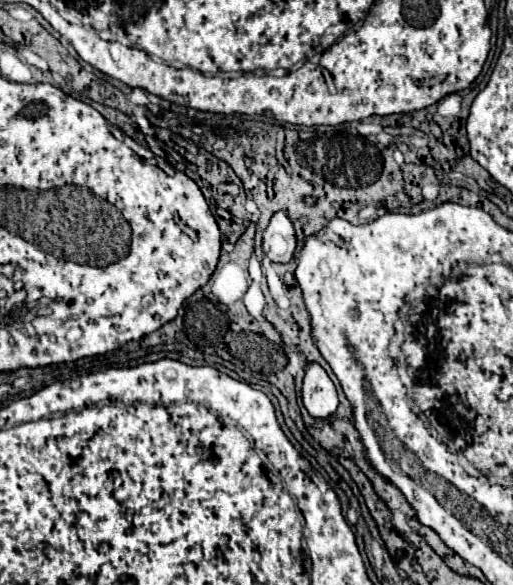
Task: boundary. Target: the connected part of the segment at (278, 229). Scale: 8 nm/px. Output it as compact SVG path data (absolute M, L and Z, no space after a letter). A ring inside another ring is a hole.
M277 211L263 233L263 251L273 263L287 263L293 259L297 237L287 213Z

